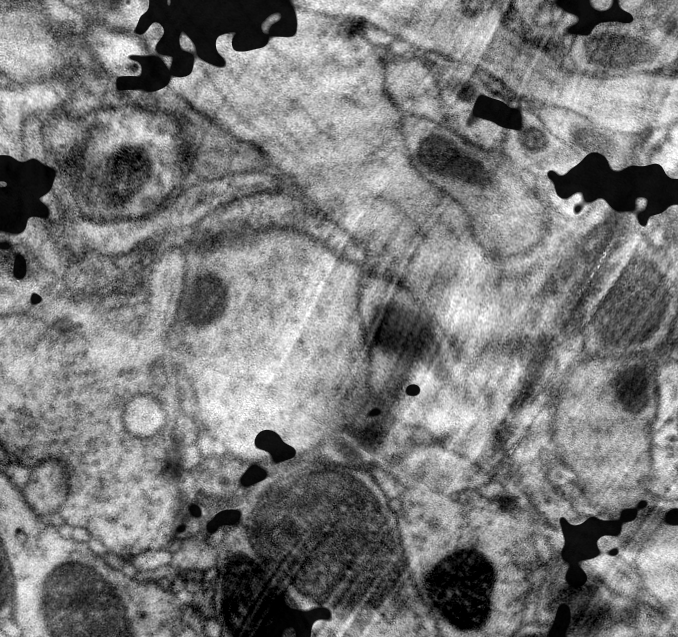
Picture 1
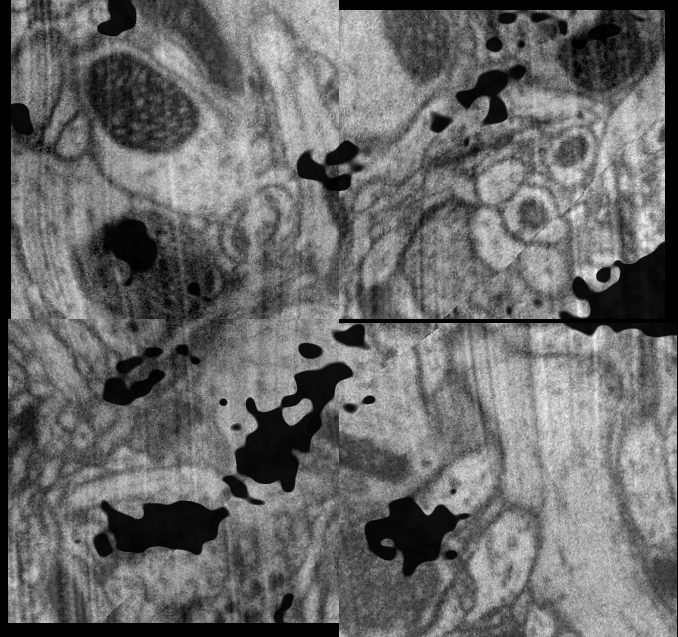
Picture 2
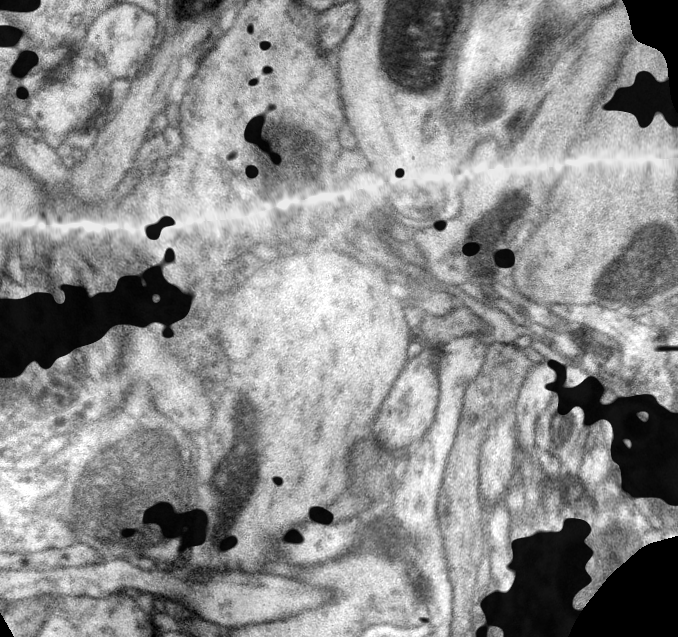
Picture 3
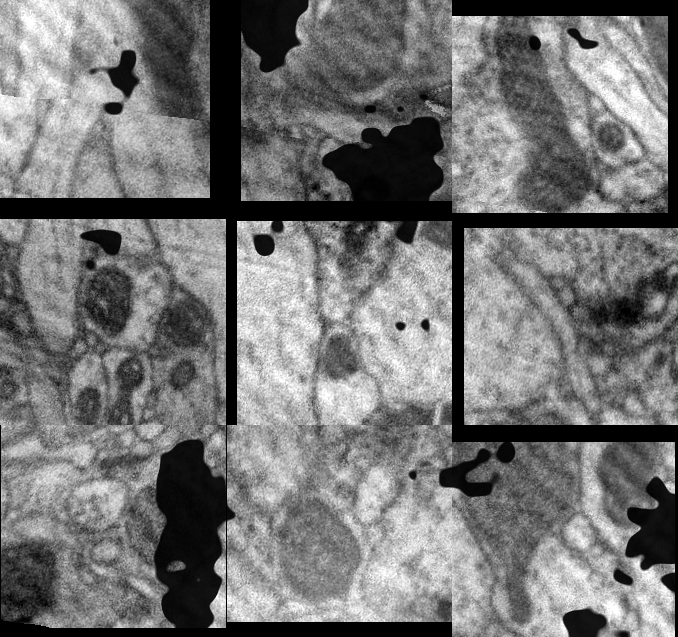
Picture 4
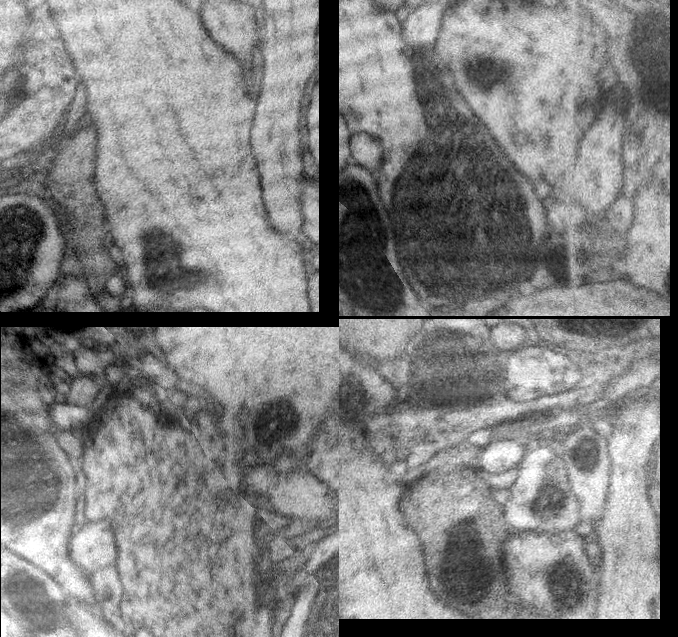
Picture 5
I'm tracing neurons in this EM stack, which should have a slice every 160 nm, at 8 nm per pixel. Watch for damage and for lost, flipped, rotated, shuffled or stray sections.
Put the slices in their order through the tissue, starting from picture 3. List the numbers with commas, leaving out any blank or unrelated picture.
3, 2, 1, 5, 4

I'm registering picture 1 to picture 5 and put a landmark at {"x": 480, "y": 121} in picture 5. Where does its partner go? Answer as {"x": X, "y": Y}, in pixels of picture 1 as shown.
{"x": 420, "y": 572}

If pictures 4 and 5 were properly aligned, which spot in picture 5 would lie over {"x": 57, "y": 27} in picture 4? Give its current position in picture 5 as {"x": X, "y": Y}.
{"x": 274, "y": 196}

